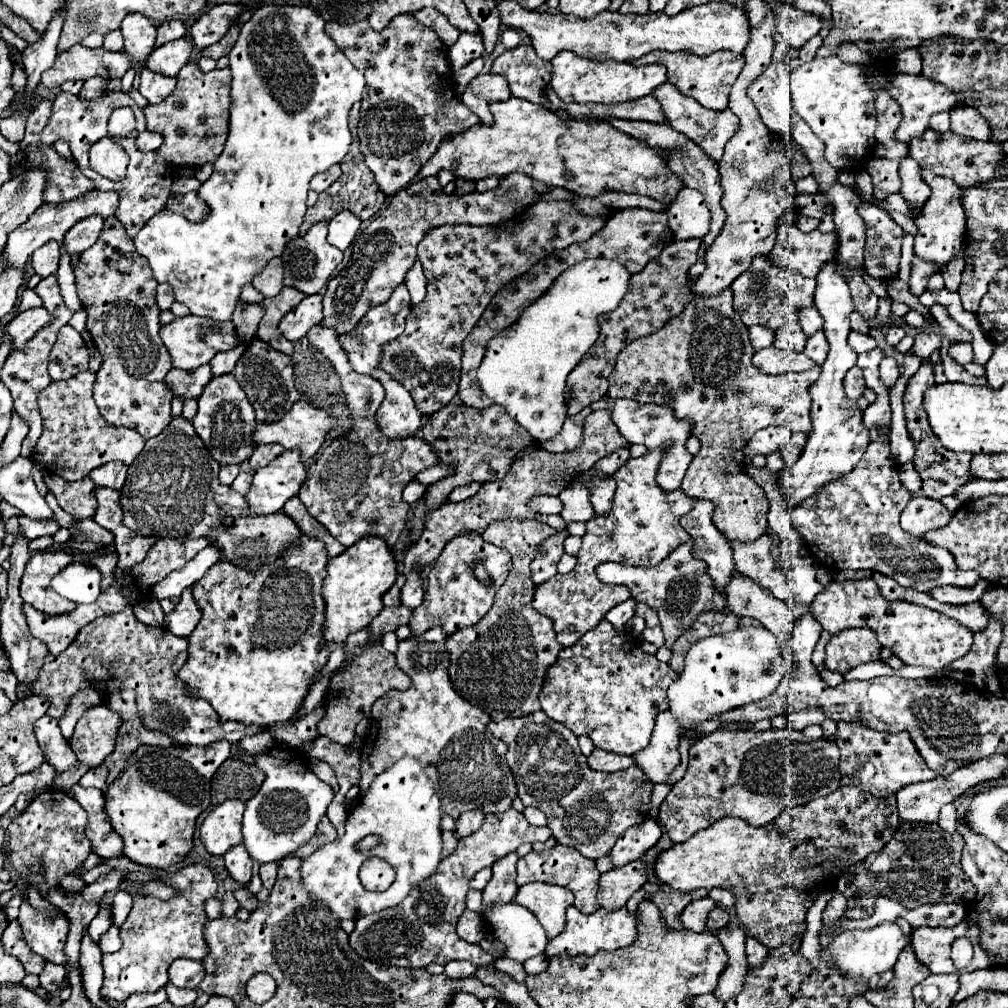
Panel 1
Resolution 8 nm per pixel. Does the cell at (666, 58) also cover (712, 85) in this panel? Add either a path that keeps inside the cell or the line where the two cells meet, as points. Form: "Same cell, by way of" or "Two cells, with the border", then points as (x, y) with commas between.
Same cell, by way of (689, 69)

